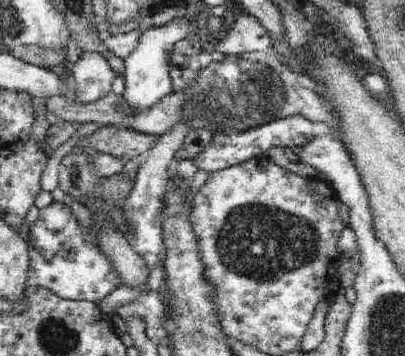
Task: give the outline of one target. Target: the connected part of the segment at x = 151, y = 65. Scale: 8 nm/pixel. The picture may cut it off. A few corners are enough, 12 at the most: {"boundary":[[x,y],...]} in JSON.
{"boundary":[[183,18],[144,30],[124,59],[119,114],[134,120],[171,94],[165,53]]}

